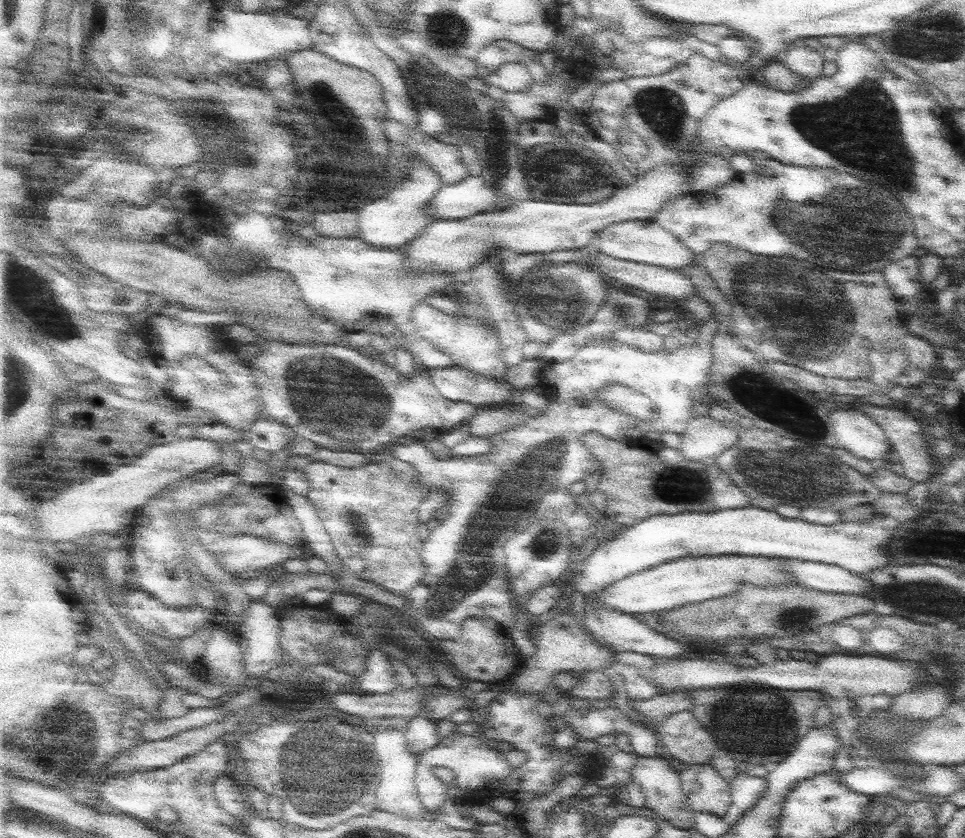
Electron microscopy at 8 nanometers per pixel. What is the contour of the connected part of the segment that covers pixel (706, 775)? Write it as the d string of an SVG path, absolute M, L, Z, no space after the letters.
M710 763L679 767L681 782L694 814L708 812L718 817L724 816L732 800L732 782Z

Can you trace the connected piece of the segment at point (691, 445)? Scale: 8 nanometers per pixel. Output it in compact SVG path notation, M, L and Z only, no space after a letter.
M708 414L694 417L682 432L682 455L706 464L738 442L739 428L710 418Z

